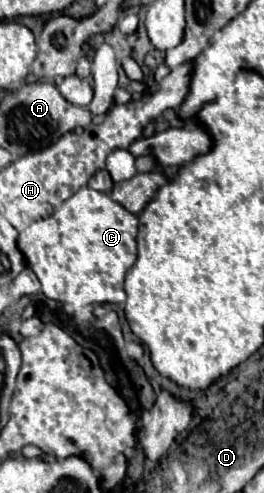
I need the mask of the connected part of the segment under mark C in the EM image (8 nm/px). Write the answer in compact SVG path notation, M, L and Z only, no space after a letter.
M84 186L78 192L74 192L68 200L64 200L52 216L42 218L24 232L20 232L18 246L24 252L28 266L40 280L46 298L64 302L68 296L74 296L76 302L86 306L108 302L108 298L104 296L106 290L114 290L122 284L128 268L132 268L132 264L136 262L136 234L138 234L138 218L134 214L118 206L108 194Z

